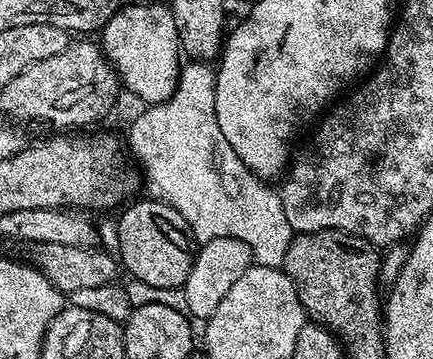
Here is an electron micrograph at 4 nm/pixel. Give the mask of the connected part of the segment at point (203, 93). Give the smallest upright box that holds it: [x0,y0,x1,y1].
[128,62,293,268]

